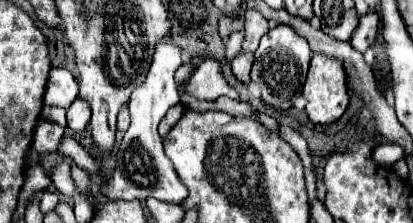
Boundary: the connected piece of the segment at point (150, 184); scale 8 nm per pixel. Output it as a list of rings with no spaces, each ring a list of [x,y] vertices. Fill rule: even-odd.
[[[159,39],[155,45],[153,61],[145,83],[131,93],[131,103],[129,103],[131,127],[127,129],[121,141],[117,153],[117,167],[113,171],[111,181],[105,185],[105,189],[101,189],[111,199],[145,201],[147,197],[155,197],[159,201],[181,203],[187,197],[187,189],[179,181],[173,163],[161,151],[161,137],[157,133],[157,125],[167,113],[167,109],[179,103],[178,85],[173,79],[173,73],[177,71],[179,65],[181,65],[181,49],[175,43],[171,43],[171,39]]]

